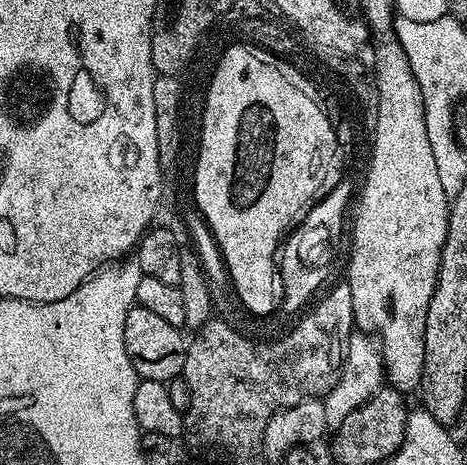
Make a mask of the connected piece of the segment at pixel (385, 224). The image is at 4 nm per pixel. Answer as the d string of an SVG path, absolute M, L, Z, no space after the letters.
M394 43L381 53L379 64L376 69L379 70L379 81L381 91L384 93L384 99L381 103L380 126L376 131L374 147L369 152L371 158L371 168L367 171L367 180L363 183L363 196L358 196L359 212L355 215L353 222L353 246L351 256L347 266L347 284L353 297L353 313L355 314L355 327L363 333L374 333L377 336L377 342L383 353L383 370L385 379L390 386L393 386L404 393L410 393L411 390L418 388L423 381L423 366L425 365L425 317L429 313L429 301L435 292L437 285L437 273L441 265L443 256L443 246L447 236L447 222L449 221L449 196L445 189L441 189L441 177L437 173L437 161L433 161L433 148L429 146L429 133L425 133L425 109L423 108L423 98L421 89L413 89L413 81L410 75L405 74L405 65L403 63L403 54L401 54L401 45Z

